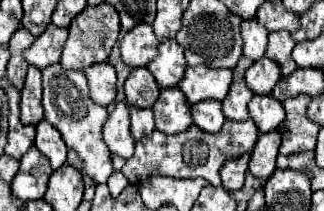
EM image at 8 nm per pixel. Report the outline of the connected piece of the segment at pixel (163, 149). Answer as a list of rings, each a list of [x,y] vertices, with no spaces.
[[[252,118],[244,122],[230,122],[226,120],[222,130],[216,134],[208,134],[192,124],[188,130],[180,134],[164,134],[154,130],[152,134],[140,138],[136,142],[136,152],[132,158],[126,160],[122,172],[130,180],[130,184],[140,184],[150,176],[170,176],[170,178],[204,178],[212,186],[220,186],[220,168],[228,158],[240,156],[254,148],[258,140],[258,128],[254,126]]]

